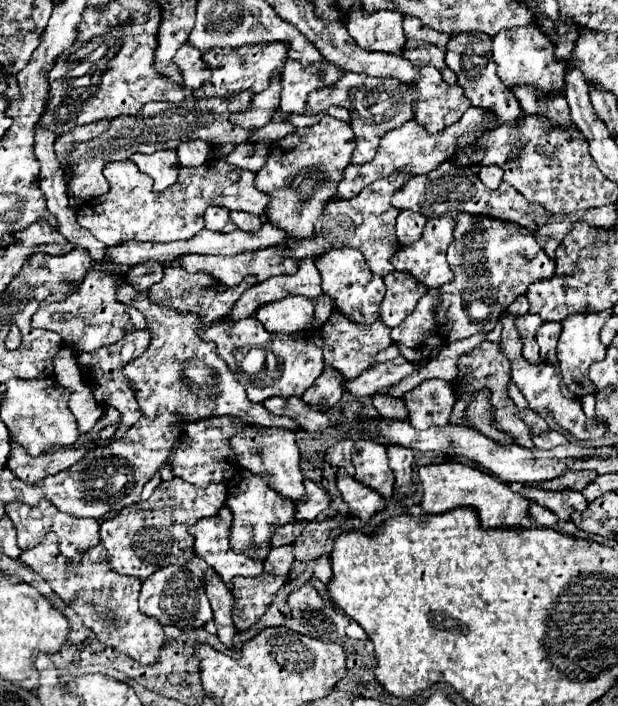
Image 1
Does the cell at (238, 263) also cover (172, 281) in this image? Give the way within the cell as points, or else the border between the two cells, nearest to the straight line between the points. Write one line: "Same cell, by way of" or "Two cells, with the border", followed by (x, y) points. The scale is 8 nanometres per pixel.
Two cells, with the border (173, 264), (182, 266), (187, 272), (190, 273), (209, 273), (211, 276), (213, 276), (213, 278), (220, 280), (220, 285)

